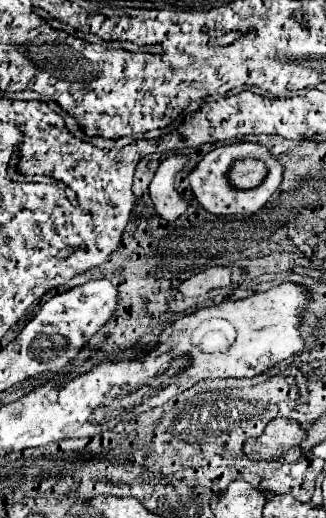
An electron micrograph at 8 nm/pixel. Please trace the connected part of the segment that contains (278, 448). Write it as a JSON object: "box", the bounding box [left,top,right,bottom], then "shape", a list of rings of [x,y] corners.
{"box":[244,418,306,462],"shape":[[[274,418],[256,440],[248,438],[244,442],[244,454],[250,460],[296,462],[302,456],[300,442],[304,438],[306,432],[296,420]]]}

